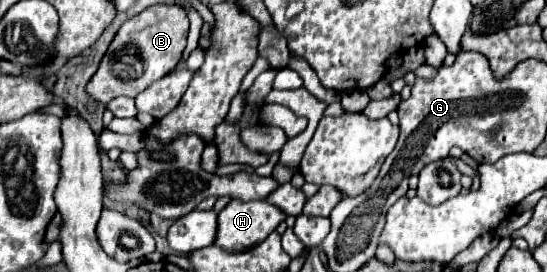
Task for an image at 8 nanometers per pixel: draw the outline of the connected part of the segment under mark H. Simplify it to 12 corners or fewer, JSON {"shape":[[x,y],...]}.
{"shape":[[230,201],[214,245],[246,251],[286,213],[268,201]]}

